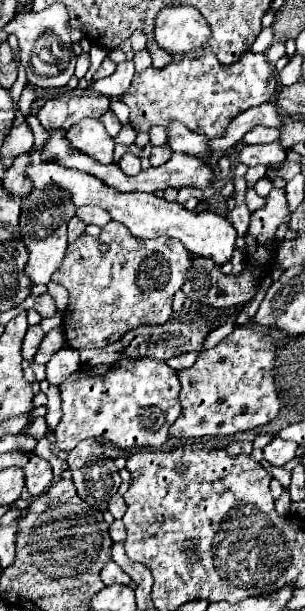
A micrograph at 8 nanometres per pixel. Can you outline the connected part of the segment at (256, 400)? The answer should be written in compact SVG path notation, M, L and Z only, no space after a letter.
M241 325L225 337L217 347L203 351L195 365L179 371L181 417L173 423L171 437L201 435L233 435L249 431L275 419L281 409L273 381L275 345L271 337L257 327Z

